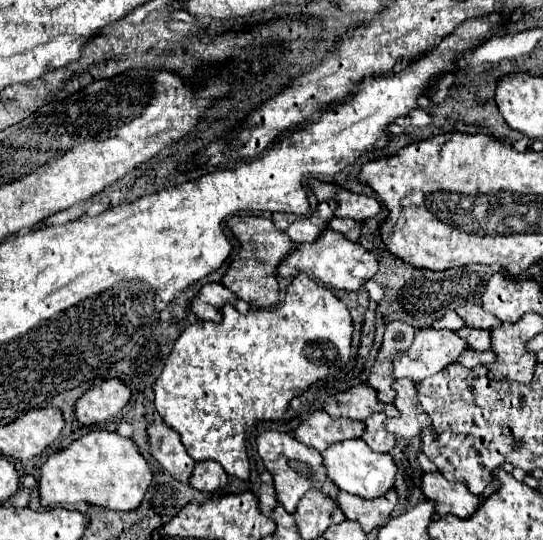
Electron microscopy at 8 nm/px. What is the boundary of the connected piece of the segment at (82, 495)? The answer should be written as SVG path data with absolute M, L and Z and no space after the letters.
M98 429L82 435L68 449L50 455L40 467L40 503L44 507L64 507L84 501L104 509L134 511L152 481L154 473L132 439Z

